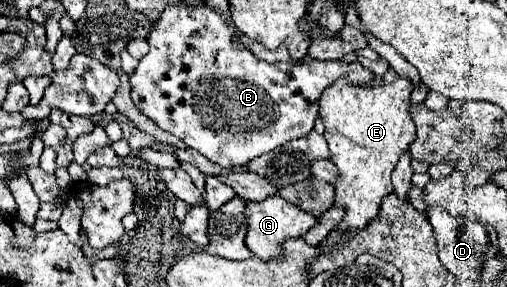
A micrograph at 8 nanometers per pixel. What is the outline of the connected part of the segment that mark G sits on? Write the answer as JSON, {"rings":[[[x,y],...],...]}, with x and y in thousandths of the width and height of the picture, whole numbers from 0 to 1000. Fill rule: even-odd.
{"rings":[[[548,676],[529,683],[517,704],[489,704],[485,732],[485,767],[489,767],[489,808],[485,808],[485,857],[493,878],[513,892],[517,906],[533,899],[556,899],[556,843],[568,829],[592,829],[600,822],[611,794],[623,787],[623,760],[600,732],[592,732],[584,711],[564,704]]]}

